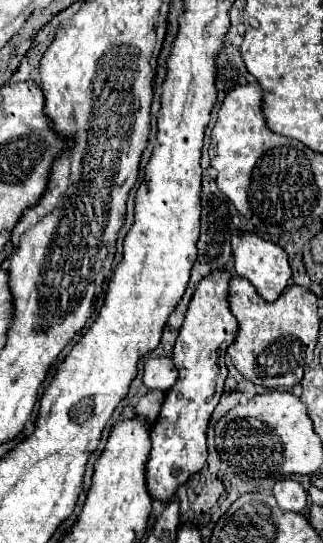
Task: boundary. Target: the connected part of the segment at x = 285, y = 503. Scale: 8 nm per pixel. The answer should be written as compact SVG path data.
M281 479L273 485L273 495L277 499L277 505L285 511L303 511L307 505L307 493L301 483L293 479Z

